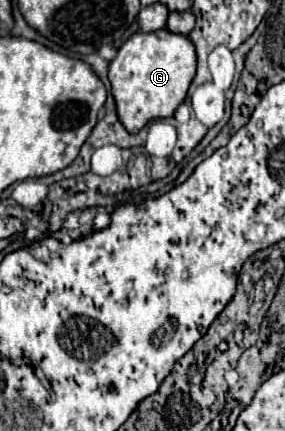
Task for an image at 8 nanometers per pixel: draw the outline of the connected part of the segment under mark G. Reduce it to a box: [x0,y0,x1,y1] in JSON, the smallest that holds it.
[109,28,197,132]

